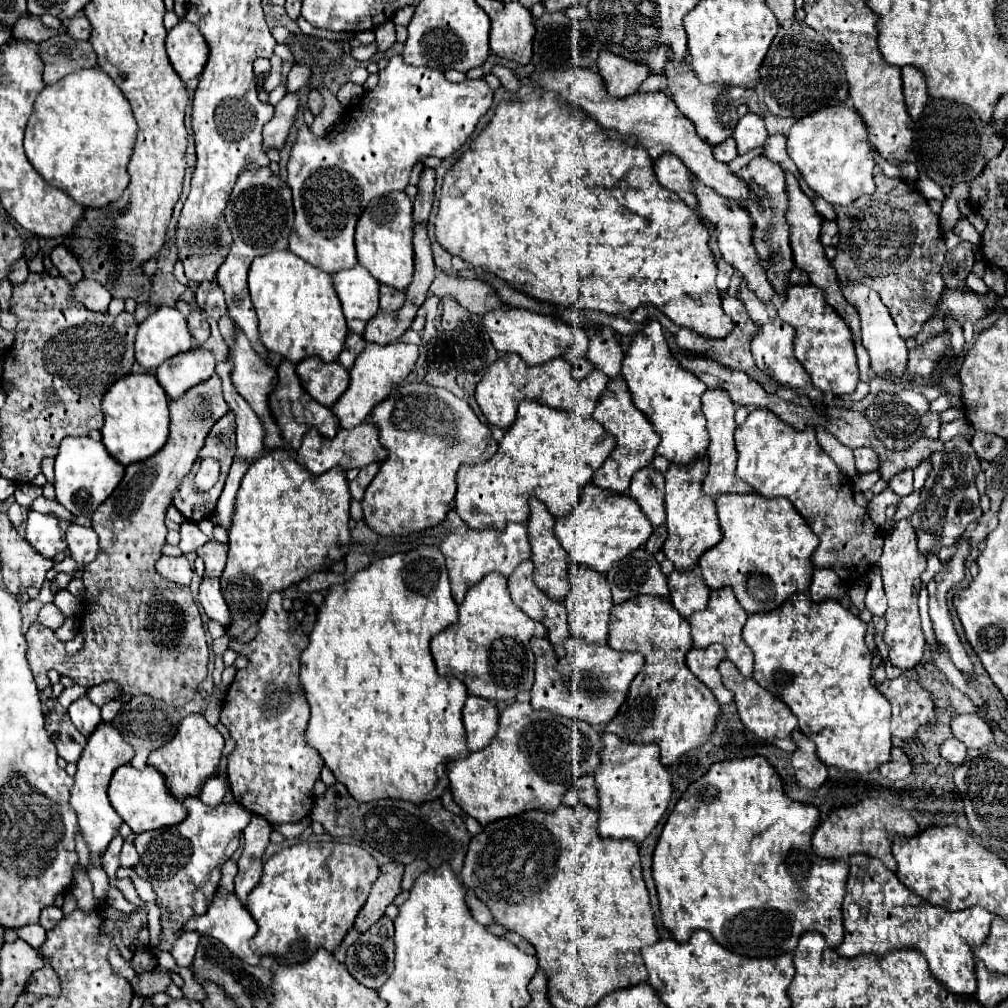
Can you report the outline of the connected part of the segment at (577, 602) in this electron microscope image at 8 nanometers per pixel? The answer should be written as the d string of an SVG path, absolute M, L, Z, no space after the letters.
M569 563L569 593L563 599L563 605L567 609L567 622L571 635L581 637L589 643L607 643L609 613L611 613L613 601L611 601L611 589L605 575L589 567L581 567L579 563Z

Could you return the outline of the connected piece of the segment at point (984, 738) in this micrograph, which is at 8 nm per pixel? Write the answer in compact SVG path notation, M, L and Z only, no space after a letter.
M957 715L957 717L953 717L951 731L967 749L991 747L995 743L993 729L979 715Z

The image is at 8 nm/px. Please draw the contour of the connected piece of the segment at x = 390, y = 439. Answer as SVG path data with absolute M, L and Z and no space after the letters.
M427 383L397 385L391 395L371 411L371 421L379 427L381 443L389 451L379 473L363 495L365 521L379 535L407 535L411 531L421 531L441 523L455 497L457 469L463 463L485 463L497 451L497 441L491 437L489 427L479 421L479 417L463 399L447 389L431 387Z

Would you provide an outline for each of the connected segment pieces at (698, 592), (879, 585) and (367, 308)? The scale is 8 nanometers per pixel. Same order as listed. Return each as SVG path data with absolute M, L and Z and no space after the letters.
M673 571L669 575L669 599L673 607L687 619L691 613L705 609L711 589L697 571Z
M873 567L871 569L871 585L867 589L867 597L865 597L865 607L873 613L873 615L879 615L883 617L885 609L887 609L887 603L885 603L885 593L883 593L883 581L881 581L881 573L879 573L879 567Z
M355 265L335 273L333 283L343 305L347 327L361 335L367 321L379 311L379 281L365 267Z

